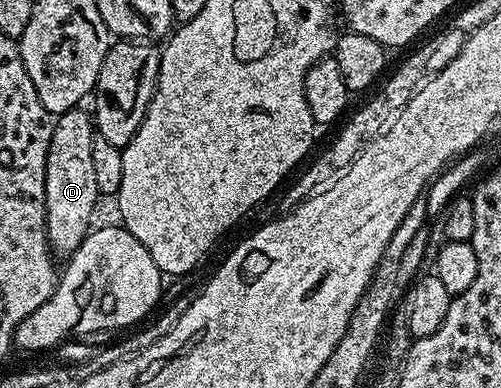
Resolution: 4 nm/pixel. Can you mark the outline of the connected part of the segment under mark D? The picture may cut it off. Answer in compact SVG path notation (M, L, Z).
M84 108L68 109L53 122L53 134L47 151L45 168L45 226L49 247L54 254L72 255L91 232L93 212L99 194L95 187L95 170L91 160L91 143L95 122Z

